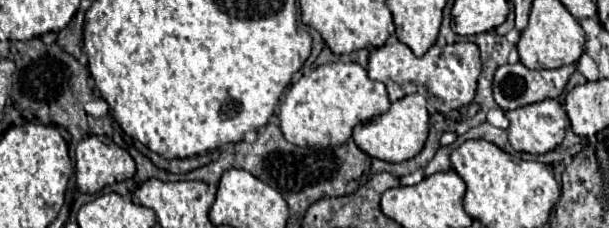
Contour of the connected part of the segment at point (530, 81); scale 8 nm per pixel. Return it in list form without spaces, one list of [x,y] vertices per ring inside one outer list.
[[[523,63],[501,65],[495,71],[495,77],[493,77],[493,99],[503,111],[513,111],[513,109],[519,109],[519,107],[543,101],[543,99],[557,99],[563,93],[563,89],[565,89],[571,73],[575,71],[575,67],[577,65],[567,65],[567,67],[547,69],[547,71],[543,71],[543,69],[531,71]]]

